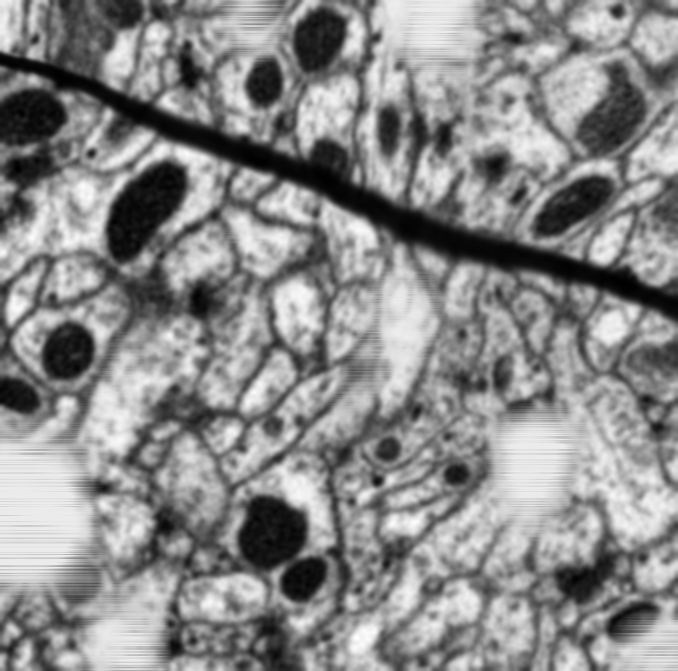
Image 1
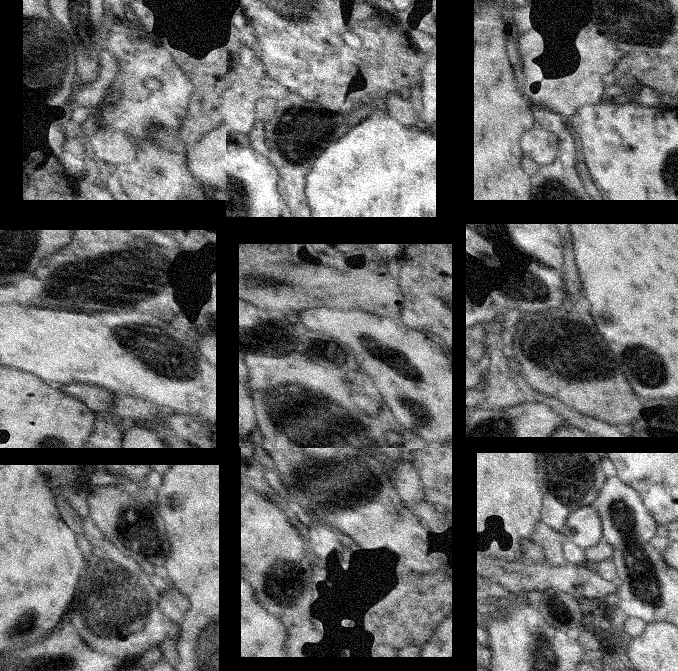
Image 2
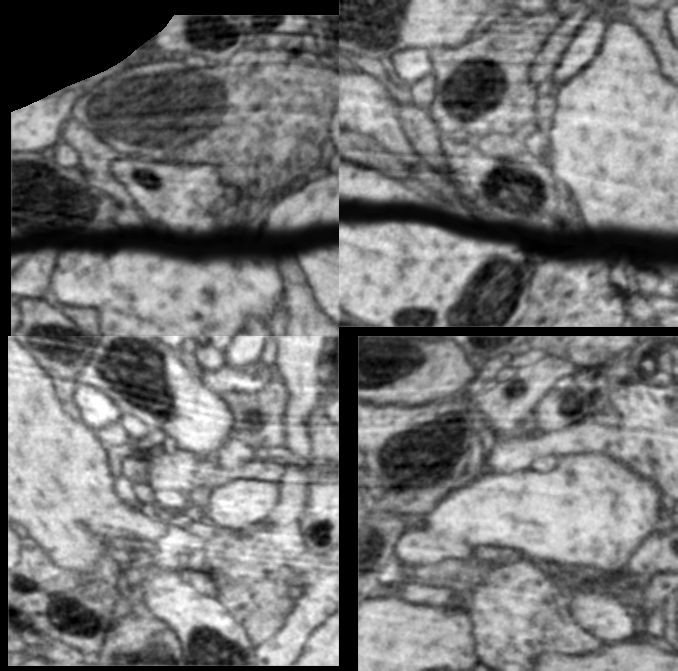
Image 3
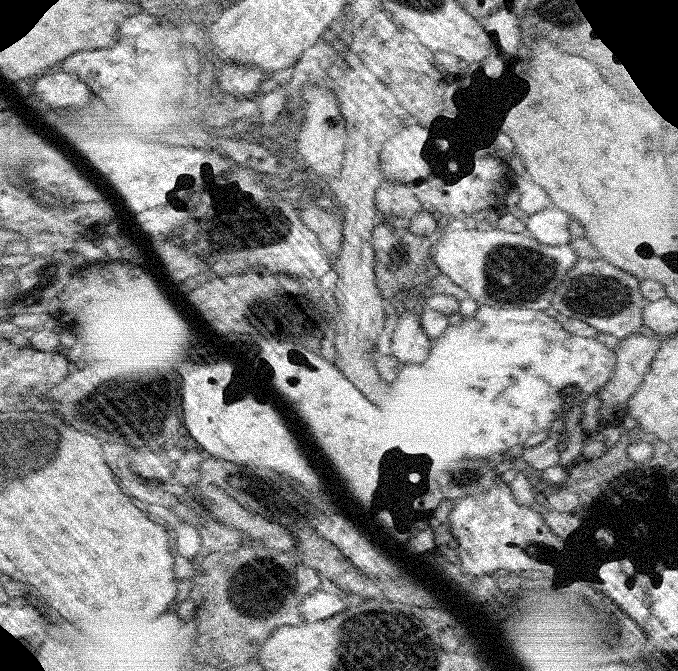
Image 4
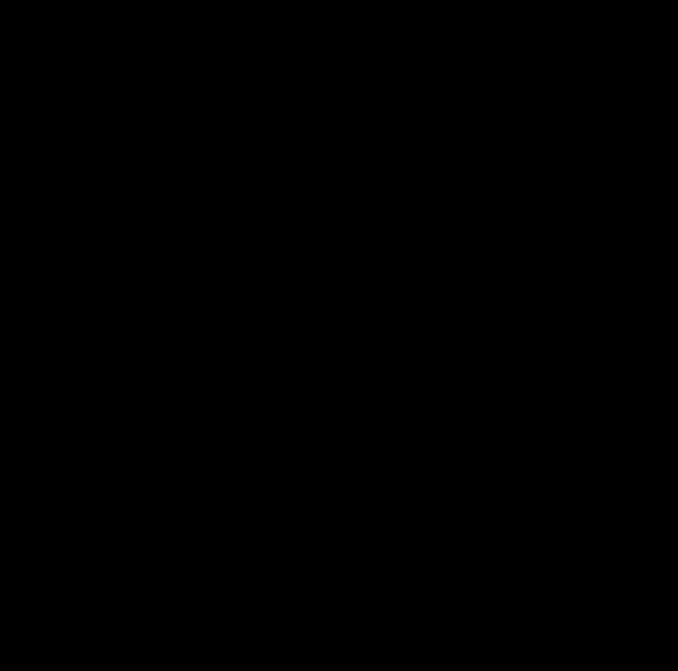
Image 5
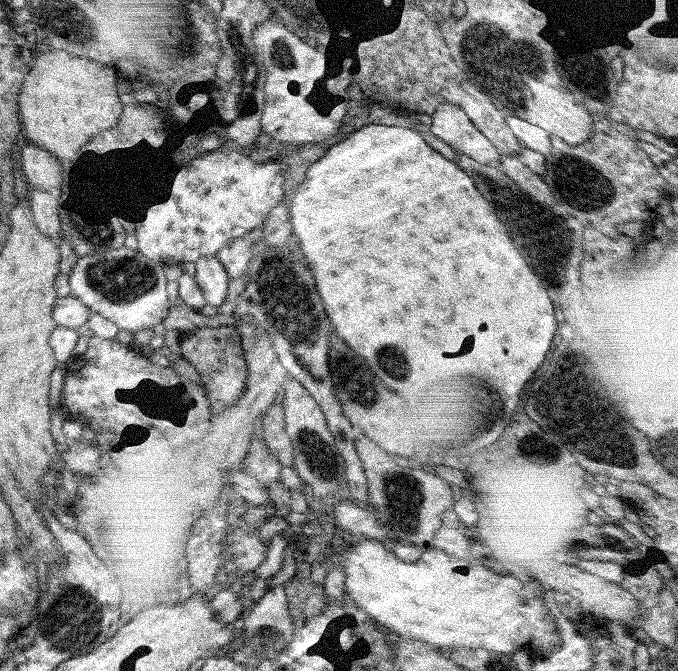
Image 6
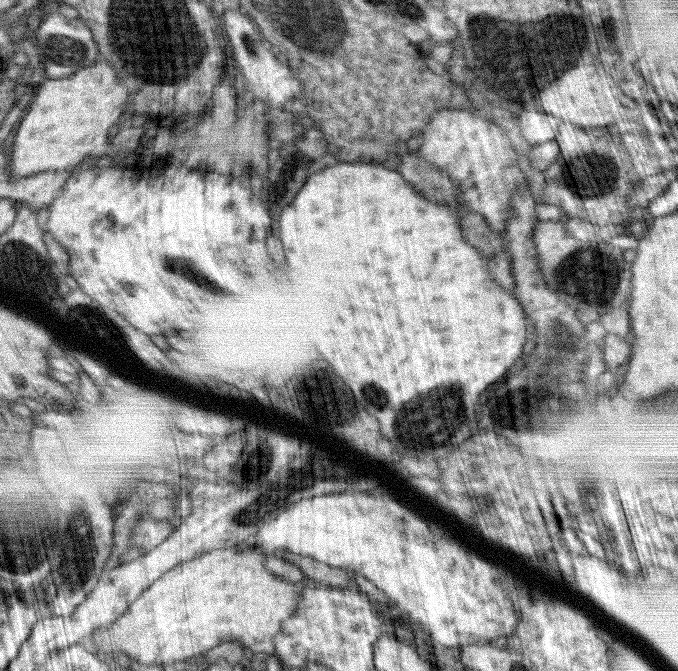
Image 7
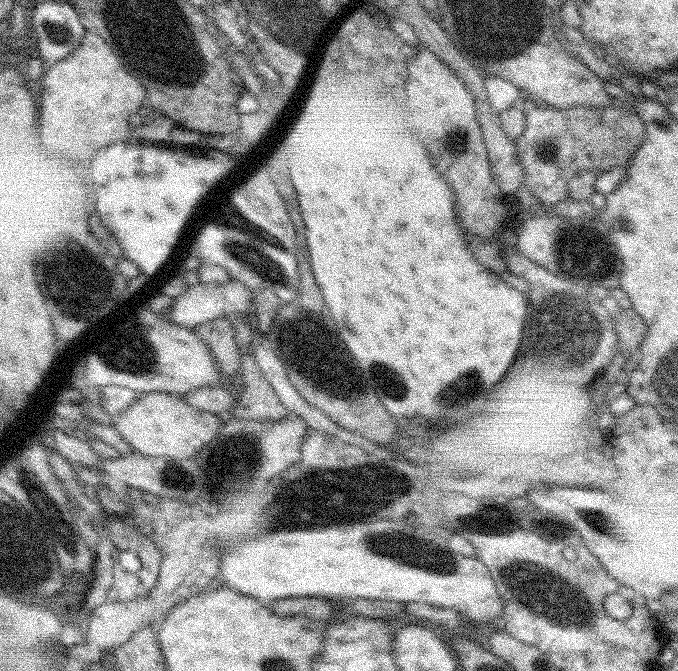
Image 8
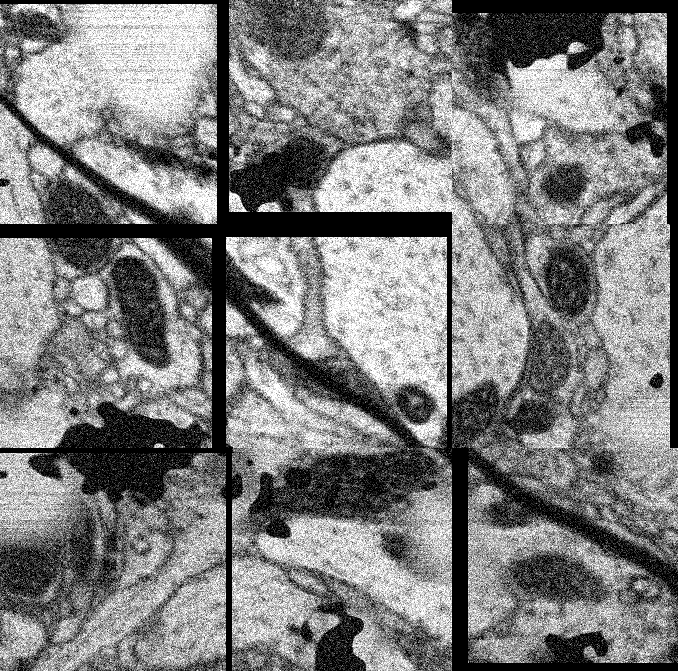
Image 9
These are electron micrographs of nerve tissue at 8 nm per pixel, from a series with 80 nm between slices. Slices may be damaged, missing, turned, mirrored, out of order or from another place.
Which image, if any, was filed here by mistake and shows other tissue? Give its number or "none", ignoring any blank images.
1

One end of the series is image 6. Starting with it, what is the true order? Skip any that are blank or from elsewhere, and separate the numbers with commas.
6, 4, 3, 7, 9, 8, 2

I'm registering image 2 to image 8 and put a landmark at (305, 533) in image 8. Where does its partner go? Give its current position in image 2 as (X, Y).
(73, 316)

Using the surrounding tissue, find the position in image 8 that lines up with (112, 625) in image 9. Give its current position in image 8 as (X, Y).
(112, 630)

